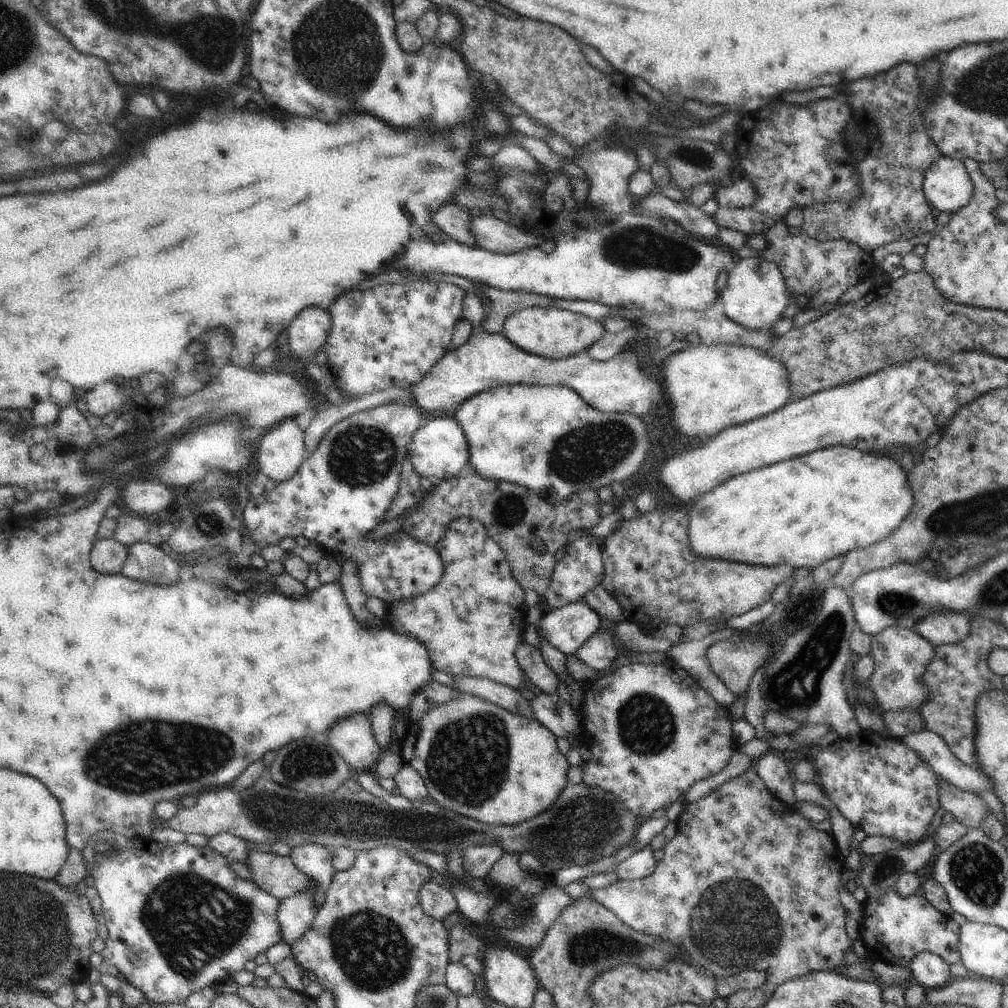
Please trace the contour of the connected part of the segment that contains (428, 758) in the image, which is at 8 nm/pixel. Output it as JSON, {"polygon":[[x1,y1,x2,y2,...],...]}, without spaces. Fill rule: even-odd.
{"polygon":[[466,693,460,694,457,698,431,709,418,722,410,724,408,733,401,740,399,753,404,762,412,766,422,776,426,789,429,791,429,800,435,801,440,807,454,813,490,825,520,825,522,822,536,817,557,801,558,796,567,785,568,760,558,749,557,737,544,724,541,724,537,719,525,718,518,713,507,712,504,708,500,708,500,706,490,703,488,700]]}

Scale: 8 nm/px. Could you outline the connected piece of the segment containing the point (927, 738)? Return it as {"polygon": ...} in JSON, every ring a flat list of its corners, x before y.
{"polygon":[[931,731,912,732,900,737,900,740,913,747,950,785,972,793,991,792,995,788,994,782,979,768,968,767,956,758,938,734]]}

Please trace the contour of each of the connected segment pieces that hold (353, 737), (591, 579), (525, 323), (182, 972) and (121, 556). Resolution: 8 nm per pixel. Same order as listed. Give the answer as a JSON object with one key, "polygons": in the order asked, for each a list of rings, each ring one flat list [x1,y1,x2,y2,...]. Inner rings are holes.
{"polygons":[[[352,716,328,732,328,746,334,748,352,770,362,772,370,768,383,756,378,746,370,720,366,716]],[[584,534,574,538,573,541,566,546,564,556,558,561,554,567,552,574,552,582,546,593,545,599,552,609,560,609,568,604,574,604,581,600,590,588,596,588,602,582,602,574,604,574,604,564,602,564,602,542]],[[530,307,521,311,514,311,507,316,503,323,502,334,510,344,518,346,524,352,558,360,568,358,579,352,586,352,587,348,598,342,606,332,602,322,581,313,557,308]],[[104,830,92,834,87,849,83,853,88,863,89,874,94,876,94,887,100,896,102,913,101,927,104,936,104,950,100,954,104,962,112,964,118,969,119,975,135,986,146,998,148,1004,185,1003,188,996,202,990,202,988,216,987,233,978,234,972,244,969,248,961,254,960,260,953,265,953,270,946,282,941,280,922,278,922,278,908,280,903,275,896,264,892,252,881,242,879,230,869,228,861,212,847,197,847,187,842,162,846,151,838,128,838,114,831]],[[112,537,97,540,90,551,90,564,102,574,118,574,126,564,129,550]]]}

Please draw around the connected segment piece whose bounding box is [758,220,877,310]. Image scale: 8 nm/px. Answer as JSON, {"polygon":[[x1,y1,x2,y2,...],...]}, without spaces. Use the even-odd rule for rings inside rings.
{"polygon":[[779,220,762,235,767,246,758,252,758,257,776,263,790,294,788,304,796,304,799,310,816,309,824,304,838,305,841,296,858,282,866,280,877,263,871,254,846,239,819,241,804,232,792,236,786,220]]}

